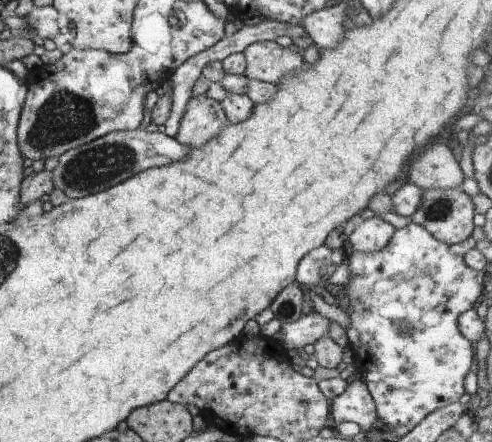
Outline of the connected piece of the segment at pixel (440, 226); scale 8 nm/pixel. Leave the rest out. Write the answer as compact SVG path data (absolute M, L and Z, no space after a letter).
M461 185L447 189L430 187L429 189L422 189L419 205L411 214L411 220L421 224L437 239L448 244L454 244L471 236L475 227L474 215L472 197L462 189Z

